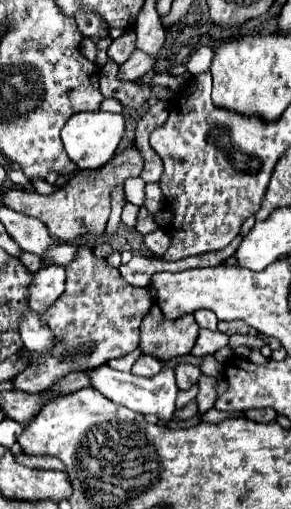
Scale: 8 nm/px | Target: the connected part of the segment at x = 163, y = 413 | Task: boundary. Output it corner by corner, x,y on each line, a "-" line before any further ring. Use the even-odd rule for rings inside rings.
100,365
100,367
94,367
94,369
84,369
84,373
88,373
92,387
98,389
110,401
114,401
118,405
124,405
124,407
128,407
132,411
144,413
144,415
156,413
164,421
172,419
172,413
176,409
176,405
174,405
176,403
176,393
178,393
172,367
164,367
158,375
150,377
150,379
148,377
138,377
138,375
132,375
132,373
114,371
108,365

